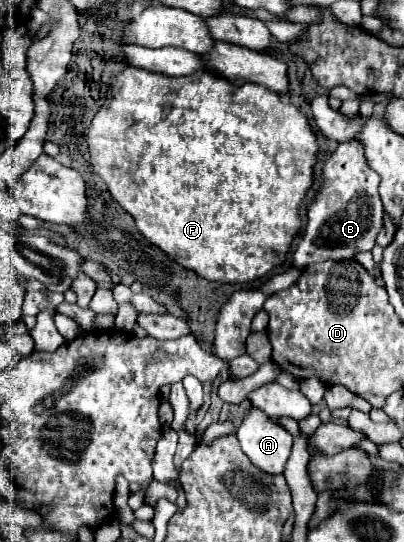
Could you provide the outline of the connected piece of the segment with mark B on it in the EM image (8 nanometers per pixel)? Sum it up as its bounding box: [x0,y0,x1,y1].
[294,139,382,267]

